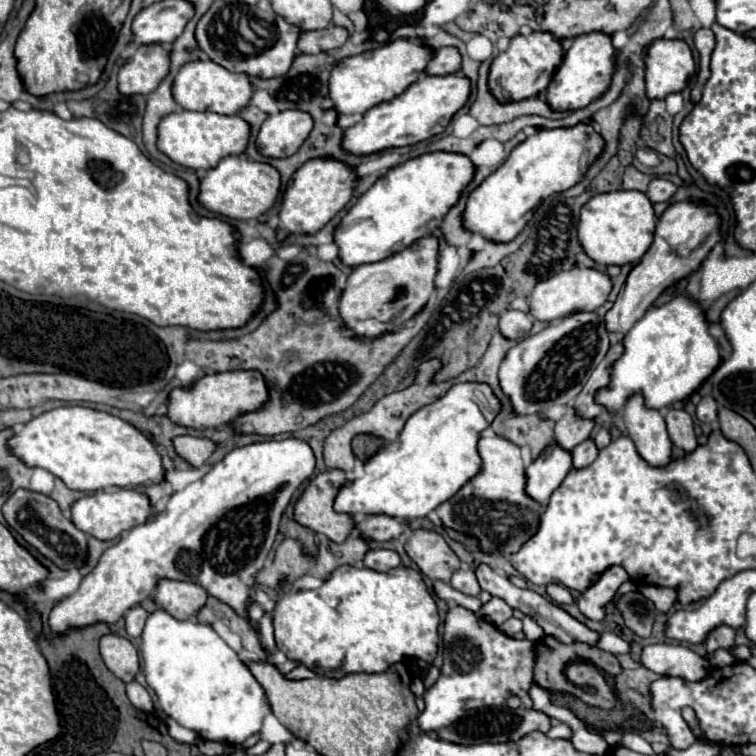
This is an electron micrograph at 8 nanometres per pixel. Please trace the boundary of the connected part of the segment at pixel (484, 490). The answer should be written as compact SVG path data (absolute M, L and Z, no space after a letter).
M488 435L478 439L478 455L482 459L480 473L462 485L456 495L436 507L436 513L444 527L478 537L484 553L494 553L498 549L508 557L520 549L520 543L536 533L536 519L542 507L524 495L524 467L518 445L504 437Z

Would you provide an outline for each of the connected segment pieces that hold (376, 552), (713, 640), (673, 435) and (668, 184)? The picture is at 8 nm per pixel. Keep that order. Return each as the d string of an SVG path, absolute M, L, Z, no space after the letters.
M370 549L364 555L362 563L374 571L388 571L400 565L400 557L396 551L390 551L390 549Z
M718 627L716 631L712 631L706 639L708 657L712 657L714 651L718 651L718 649L732 649L734 637L736 637L736 631L732 627Z
M668 409L664 415L672 443L680 447L684 453L692 453L698 447L692 417L686 411L674 411L674 409Z
M654 177L654 179L650 181L650 185L648 185L648 191L646 191L646 195L648 195L648 199L650 199L652 203L668 201L674 193L676 193L676 185L674 185L672 181L660 179L660 177Z

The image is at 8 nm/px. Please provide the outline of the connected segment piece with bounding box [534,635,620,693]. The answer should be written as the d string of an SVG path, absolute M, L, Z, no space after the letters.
M544 635L542 639L538 639L534 643L534 651L536 651L534 681L548 691L568 693L568 687L574 687L564 675L564 667L572 661L590 661L598 669L602 669L610 675L620 673L620 665L612 653L606 653L594 645L590 647L588 643L576 641L576 643L564 645L556 637Z

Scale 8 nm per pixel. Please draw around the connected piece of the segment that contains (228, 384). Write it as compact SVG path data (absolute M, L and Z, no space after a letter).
M226 371L210 373L198 379L192 387L176 387L168 395L168 419L176 425L200 429L228 425L236 415L244 411L256 411L260 403L268 399L264 377L258 371Z

